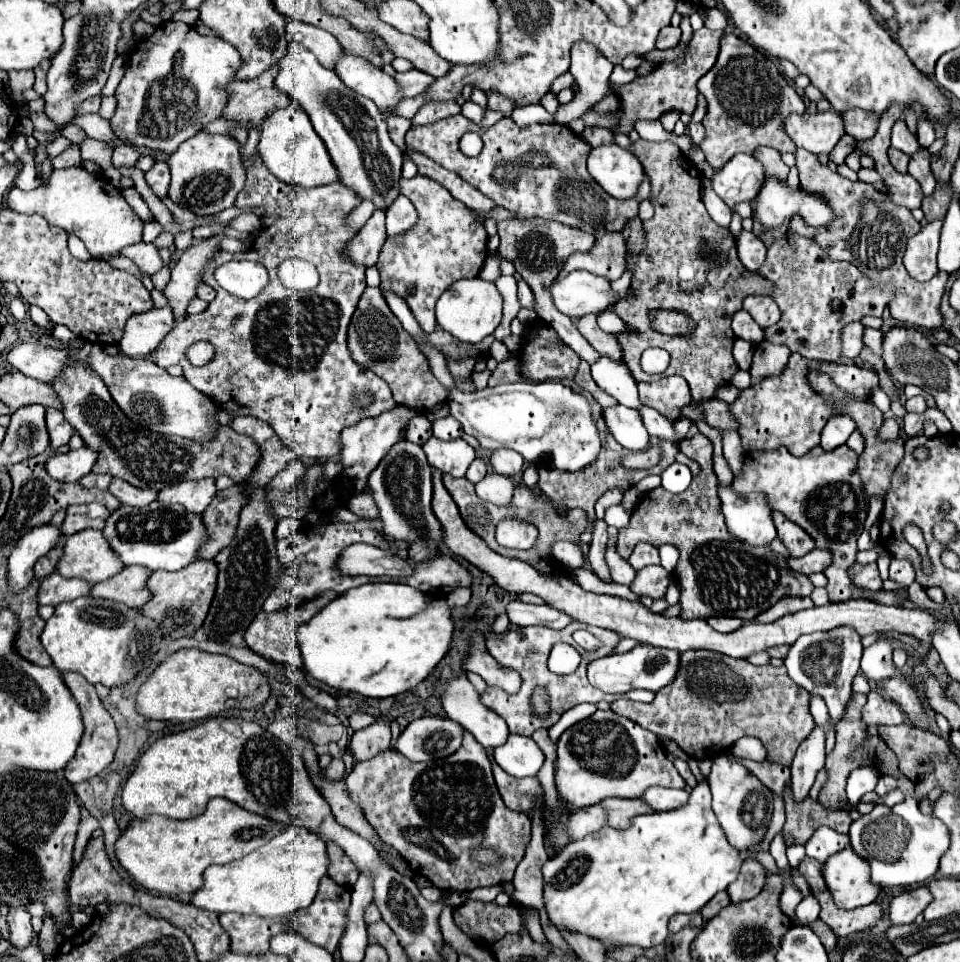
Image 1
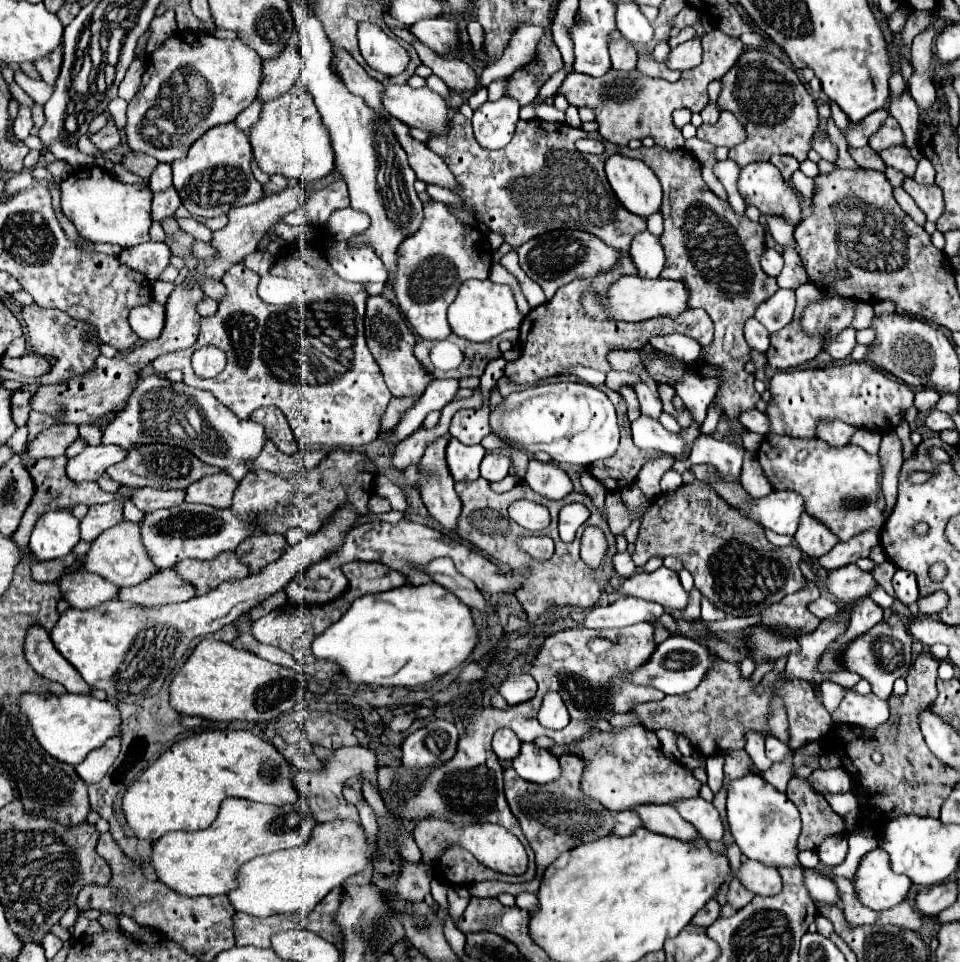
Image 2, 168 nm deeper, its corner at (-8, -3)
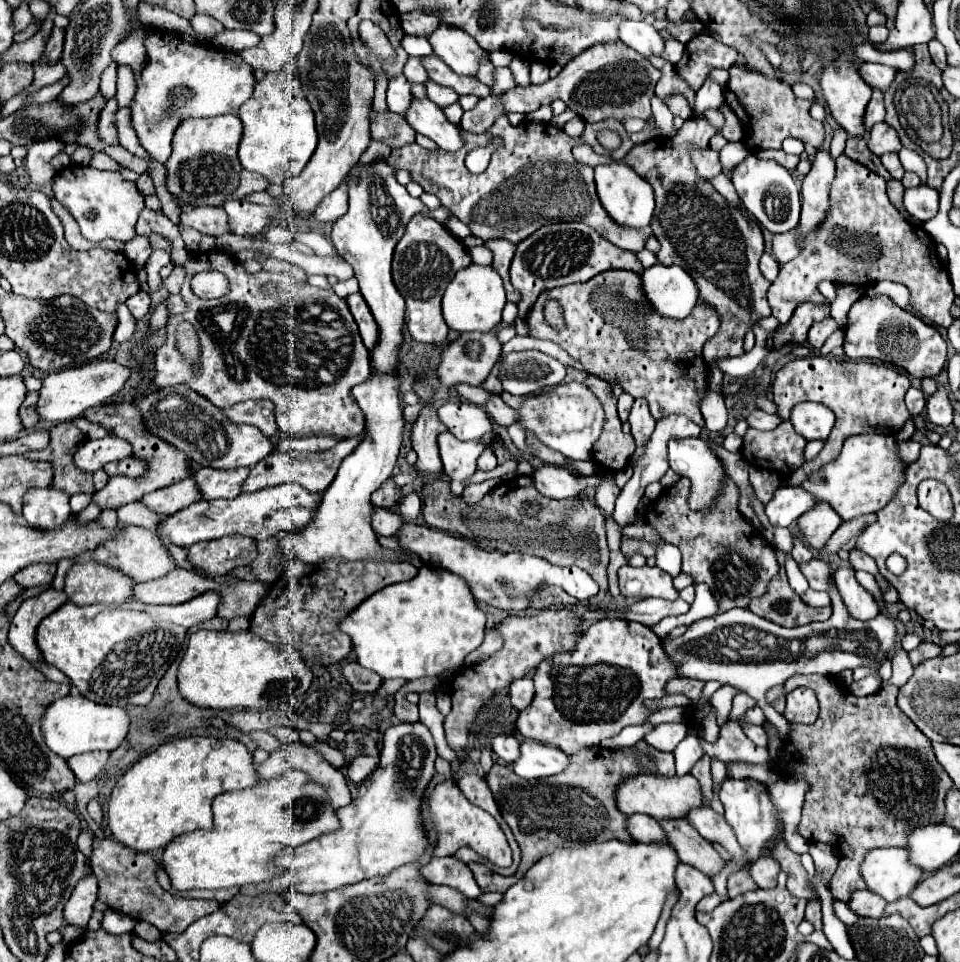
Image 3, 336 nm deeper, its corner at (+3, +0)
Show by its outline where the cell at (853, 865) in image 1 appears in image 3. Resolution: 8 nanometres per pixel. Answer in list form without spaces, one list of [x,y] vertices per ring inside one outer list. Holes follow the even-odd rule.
[[[871,849],[861,865],[861,877],[871,893],[877,893],[887,903],[907,897],[921,881],[923,871],[907,861],[907,849]]]

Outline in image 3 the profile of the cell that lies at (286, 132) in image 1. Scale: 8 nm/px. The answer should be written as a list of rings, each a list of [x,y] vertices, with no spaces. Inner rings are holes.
[[[267,73],[239,109],[239,119],[243,123],[239,161],[243,169],[259,173],[271,183],[283,185],[287,177],[299,175],[317,149],[315,117],[303,95],[299,77],[287,73]]]

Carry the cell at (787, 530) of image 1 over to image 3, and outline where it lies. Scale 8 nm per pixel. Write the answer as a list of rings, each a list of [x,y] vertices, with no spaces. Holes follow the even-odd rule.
[[[817,503],[813,509],[809,509],[799,517],[797,527],[801,531],[803,543],[819,551],[841,523],[843,521],[839,519],[839,515],[827,503]]]

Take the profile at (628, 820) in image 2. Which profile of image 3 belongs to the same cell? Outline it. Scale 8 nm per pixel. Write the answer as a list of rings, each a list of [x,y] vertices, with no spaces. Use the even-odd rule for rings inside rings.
[[[633,813],[627,815],[627,831],[631,831],[631,837],[635,841],[643,841],[643,843],[651,843],[651,841],[665,841],[665,833],[659,827],[659,823],[653,817],[647,817],[643,813]]]

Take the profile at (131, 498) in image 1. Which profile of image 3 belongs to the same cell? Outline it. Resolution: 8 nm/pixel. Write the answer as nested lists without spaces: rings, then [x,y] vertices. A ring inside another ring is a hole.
[[[187,477],[169,487],[163,487],[163,489],[143,495],[141,503],[165,517],[165,515],[171,515],[171,513],[199,501],[199,499],[201,499],[201,495],[199,495],[199,489],[195,487],[195,479]]]

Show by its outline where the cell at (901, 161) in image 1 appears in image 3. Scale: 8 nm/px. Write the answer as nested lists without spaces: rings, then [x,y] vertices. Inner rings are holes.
[[[883,153],[881,155],[881,163],[885,165],[885,169],[891,173],[893,179],[901,179],[903,177],[903,167],[899,163],[897,153]]]

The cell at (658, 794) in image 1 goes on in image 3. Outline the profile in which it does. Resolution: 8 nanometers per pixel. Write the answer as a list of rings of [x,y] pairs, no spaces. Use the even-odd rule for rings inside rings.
[[[701,805],[691,809],[691,813],[685,817],[707,841],[717,841],[721,843],[731,855],[733,861],[739,861],[743,857],[743,849],[739,847],[731,827],[727,825],[727,821],[717,815],[709,805]]]

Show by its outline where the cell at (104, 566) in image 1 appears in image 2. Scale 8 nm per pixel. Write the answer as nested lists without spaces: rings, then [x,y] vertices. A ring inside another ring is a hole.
[[[122,520],[122,522],[116,524],[114,528],[102,532],[102,536],[98,536],[98,538],[92,542],[88,554],[84,556],[84,566],[82,566],[82,570],[100,574],[102,578],[110,580],[112,584],[124,588],[124,586],[136,586],[136,584],[140,584],[142,580],[148,580],[152,574],[158,572],[158,566],[150,560],[148,550],[146,550],[144,544],[142,544],[140,526],[134,524],[134,522]]]

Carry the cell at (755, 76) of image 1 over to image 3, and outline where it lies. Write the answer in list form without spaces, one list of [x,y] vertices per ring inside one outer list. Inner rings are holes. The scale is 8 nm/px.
[[[735,63],[729,69],[729,83],[725,87],[725,103],[735,111],[739,121],[745,127],[743,143],[747,149],[781,149],[781,143],[785,137],[801,139],[803,143],[813,145],[815,149],[821,147],[825,139],[825,129],[821,121],[815,121],[809,115],[809,101],[799,101],[791,85],[781,79],[769,79],[763,73],[749,71],[743,63]]]

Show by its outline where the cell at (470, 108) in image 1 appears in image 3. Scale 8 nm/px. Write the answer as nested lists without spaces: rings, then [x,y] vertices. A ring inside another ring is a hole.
[[[489,95],[481,99],[471,111],[465,111],[461,117],[461,129],[481,135],[491,129],[491,125],[497,121],[497,117],[503,115],[503,103],[497,95]]]

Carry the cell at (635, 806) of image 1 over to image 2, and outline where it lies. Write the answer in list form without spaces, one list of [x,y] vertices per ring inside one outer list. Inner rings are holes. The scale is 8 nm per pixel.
[[[664,804],[664,806],[638,806],[634,808],[638,816],[642,816],[644,826],[652,832],[682,840],[682,842],[694,842],[700,834],[698,830],[688,824],[674,806]]]

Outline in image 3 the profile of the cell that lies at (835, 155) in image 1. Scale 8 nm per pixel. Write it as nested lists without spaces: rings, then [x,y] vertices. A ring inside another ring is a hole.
[[[849,137],[849,139],[847,139],[847,147],[845,147],[845,155],[847,155],[849,159],[865,165],[865,167],[871,169],[873,173],[883,175],[883,179],[891,179],[891,175],[887,173],[887,169],[885,169],[883,163],[879,161],[879,157],[873,155],[873,153],[867,149],[865,139],[861,139],[861,137]]]

